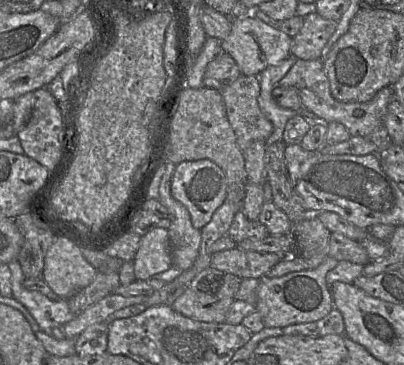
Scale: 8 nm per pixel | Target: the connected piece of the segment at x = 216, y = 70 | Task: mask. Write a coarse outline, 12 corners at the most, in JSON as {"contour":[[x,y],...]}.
{"contour":[[222,52],[207,65],[203,85],[221,92],[240,76]]}

